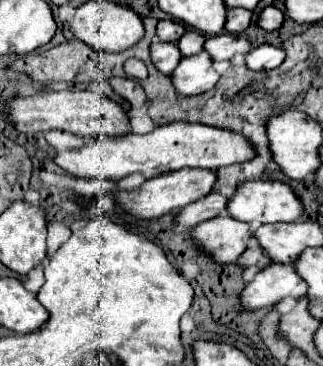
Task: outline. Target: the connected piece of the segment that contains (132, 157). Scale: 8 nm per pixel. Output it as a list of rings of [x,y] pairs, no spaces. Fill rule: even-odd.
[[[171,123],[157,127],[147,135],[123,135],[123,137],[109,137],[99,135],[95,143],[85,145],[75,151],[65,151],[55,155],[55,163],[63,167],[67,173],[75,177],[93,177],[93,179],[123,179],[131,173],[143,173],[147,179],[171,173],[183,167],[199,167],[199,169],[219,169],[233,163],[251,161],[255,157],[255,145],[247,141],[237,131],[219,129],[203,123]]]

